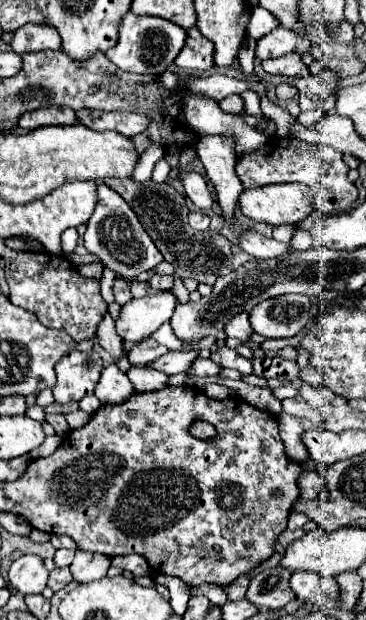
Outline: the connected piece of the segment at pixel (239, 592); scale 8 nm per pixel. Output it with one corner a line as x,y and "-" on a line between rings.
242,575
242,577
240,577
236,583
230,583
230,585
226,585
226,587
224,587
224,591
226,591
226,595
228,595
228,601
236,601
236,599
242,599
242,597
246,595
248,583
250,583
248,575

